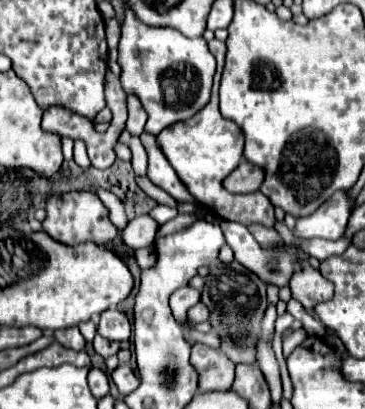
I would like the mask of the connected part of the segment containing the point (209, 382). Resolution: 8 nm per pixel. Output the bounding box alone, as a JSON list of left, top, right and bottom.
[191,342,235,392]

